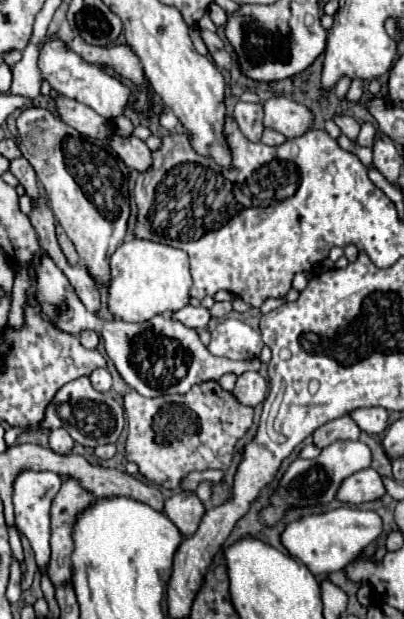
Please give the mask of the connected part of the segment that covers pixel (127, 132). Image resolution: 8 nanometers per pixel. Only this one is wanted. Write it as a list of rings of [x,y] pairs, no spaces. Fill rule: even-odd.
[[[118,117],[118,119],[112,121],[112,125],[114,125],[114,133],[122,135],[122,137],[130,137],[132,131],[134,131],[134,125],[128,117]]]

